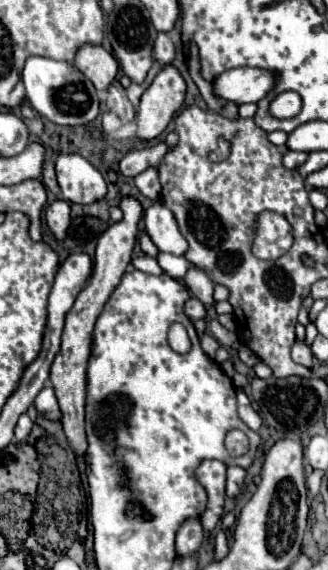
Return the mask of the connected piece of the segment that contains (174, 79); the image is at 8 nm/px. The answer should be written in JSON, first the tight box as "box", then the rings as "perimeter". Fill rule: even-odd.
{"box":[136,64,186,142],"perimeter":[[[172,64],[164,66],[140,100],[136,114],[136,138],[142,142],[158,138],[174,118],[176,110],[182,106],[184,94],[186,82],[180,72]]]}

